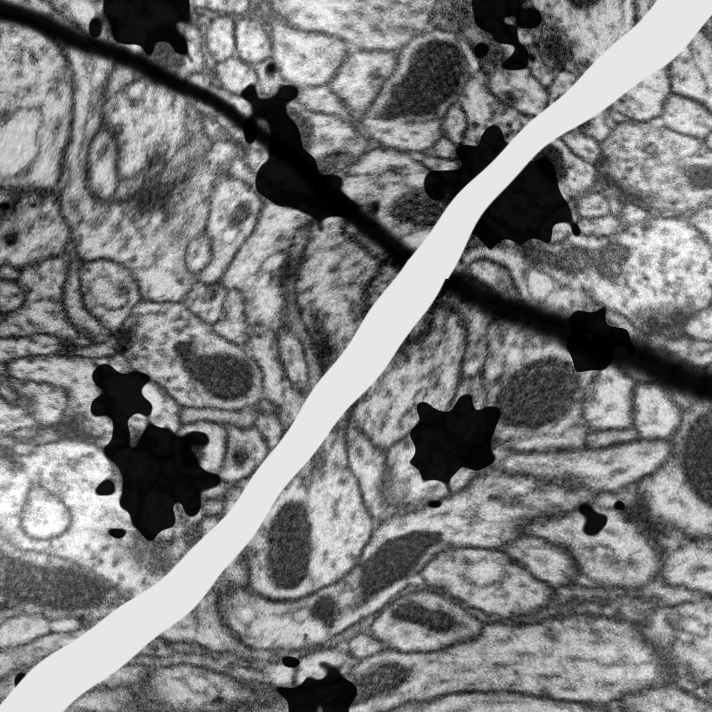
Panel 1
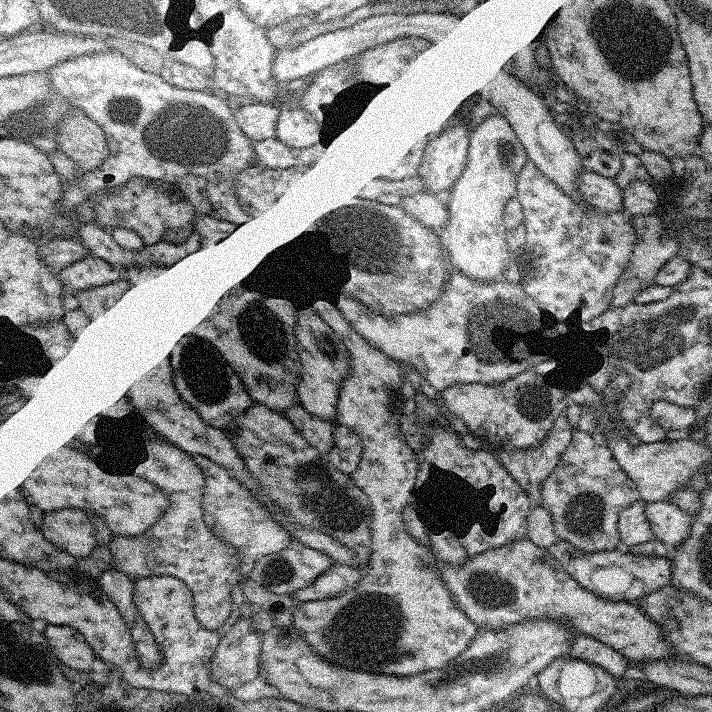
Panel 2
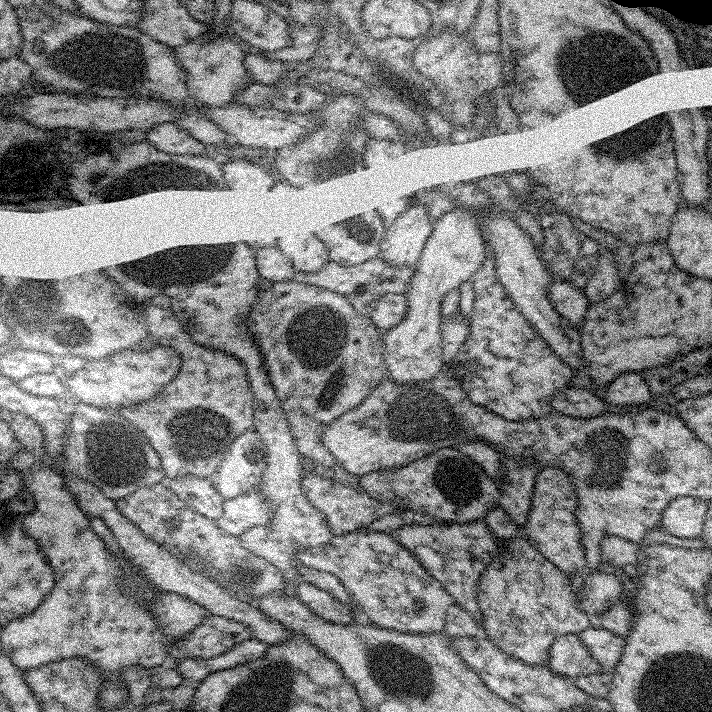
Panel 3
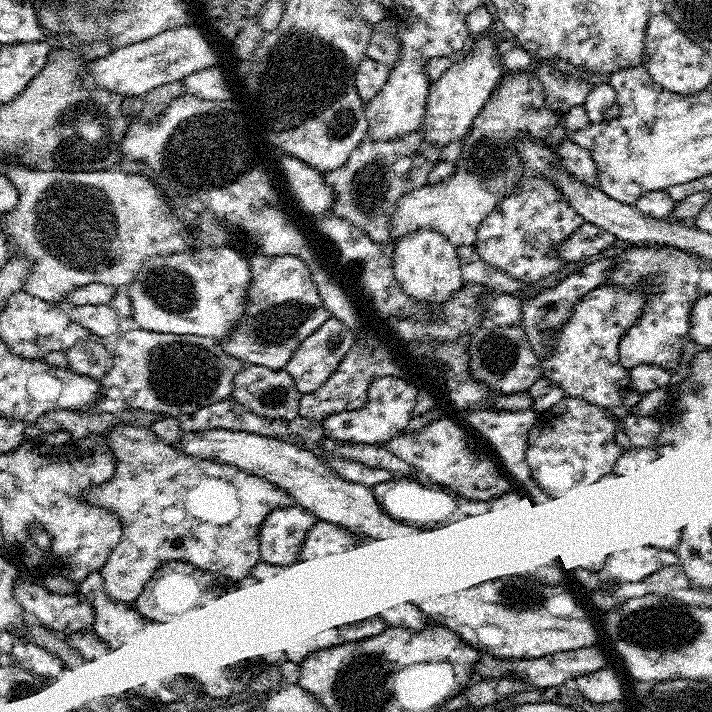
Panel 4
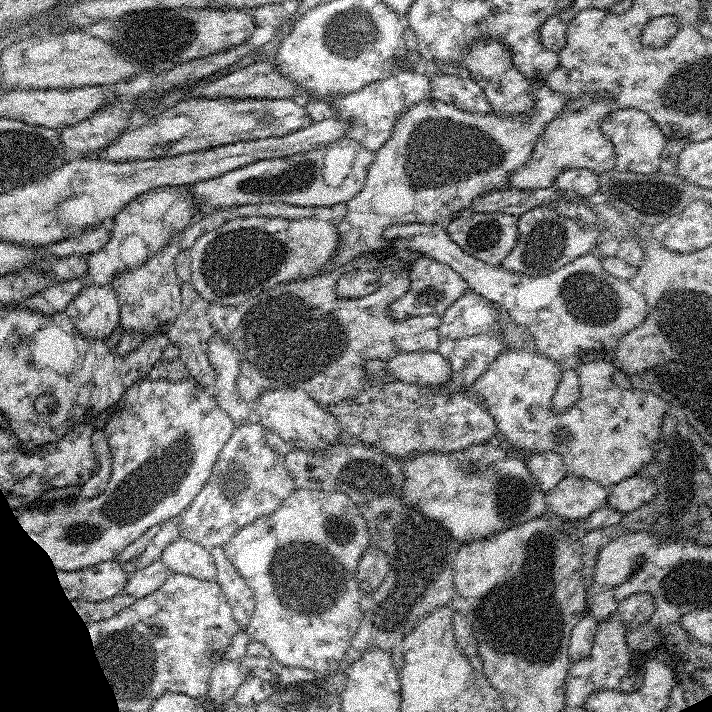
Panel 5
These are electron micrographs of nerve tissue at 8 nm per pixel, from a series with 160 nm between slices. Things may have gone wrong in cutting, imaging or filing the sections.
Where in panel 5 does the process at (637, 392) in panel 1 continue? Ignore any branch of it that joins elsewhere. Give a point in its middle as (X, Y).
(98, 312)

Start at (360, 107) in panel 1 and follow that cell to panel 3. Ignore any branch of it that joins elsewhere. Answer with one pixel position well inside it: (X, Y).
(403, 241)

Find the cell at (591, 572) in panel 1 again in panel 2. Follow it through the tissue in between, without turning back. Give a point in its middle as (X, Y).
(507, 585)

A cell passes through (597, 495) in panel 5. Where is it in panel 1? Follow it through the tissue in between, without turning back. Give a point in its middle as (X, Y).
(221, 36)

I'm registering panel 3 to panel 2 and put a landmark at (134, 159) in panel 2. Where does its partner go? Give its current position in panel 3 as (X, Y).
(101, 276)

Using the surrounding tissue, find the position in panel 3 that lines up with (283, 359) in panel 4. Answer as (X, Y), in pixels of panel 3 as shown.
(207, 465)

